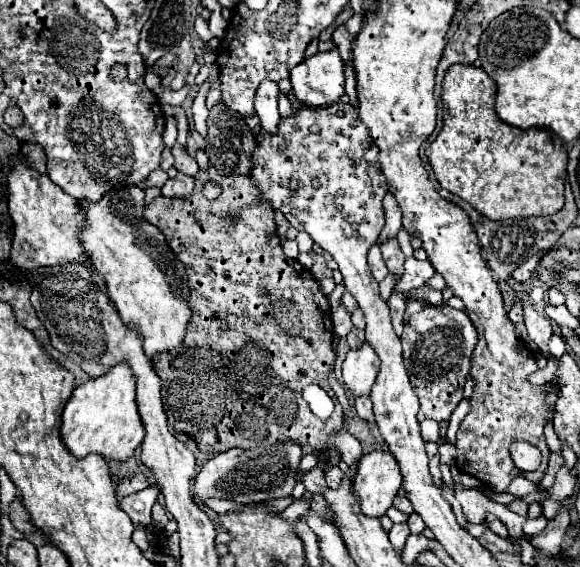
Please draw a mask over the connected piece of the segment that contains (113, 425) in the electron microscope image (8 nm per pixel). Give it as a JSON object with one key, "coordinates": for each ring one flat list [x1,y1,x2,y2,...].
{"coordinates":[[119,363,111,367,109,373,79,385,61,415,61,441,77,459,97,453,107,461,127,461,133,457,143,437,145,429,135,403,135,377,125,363]]}

